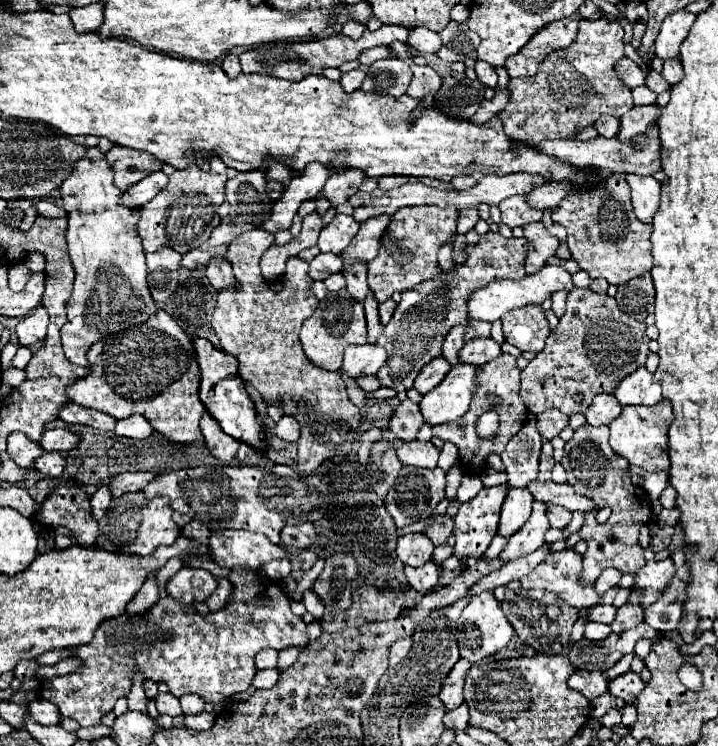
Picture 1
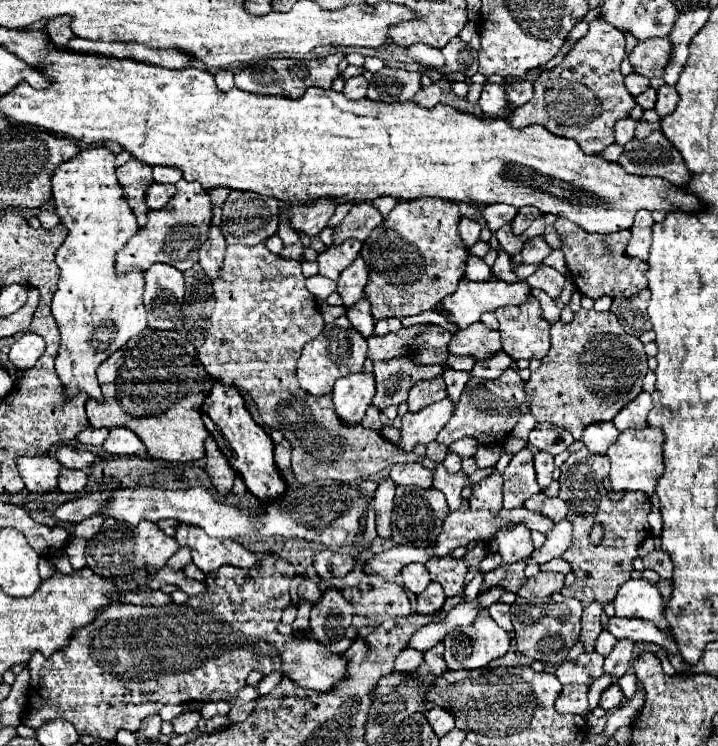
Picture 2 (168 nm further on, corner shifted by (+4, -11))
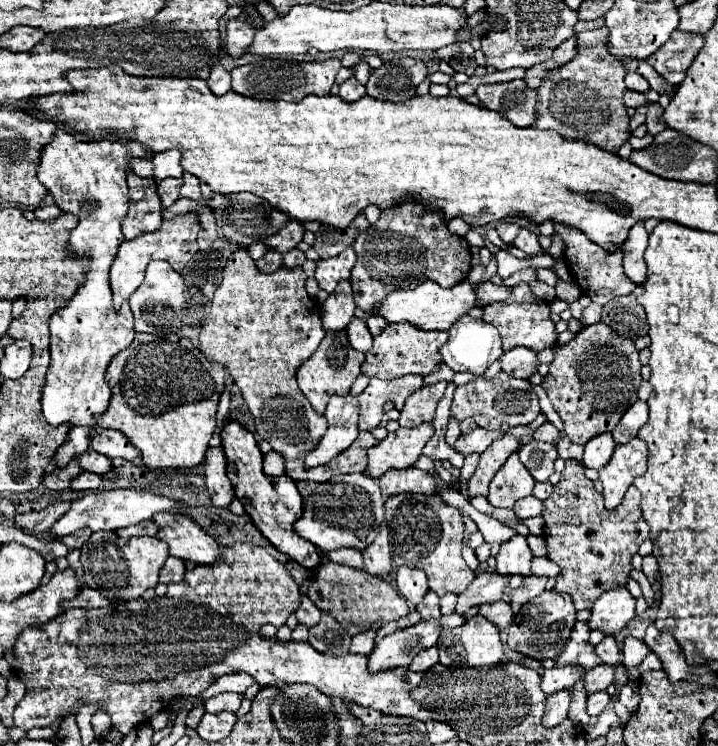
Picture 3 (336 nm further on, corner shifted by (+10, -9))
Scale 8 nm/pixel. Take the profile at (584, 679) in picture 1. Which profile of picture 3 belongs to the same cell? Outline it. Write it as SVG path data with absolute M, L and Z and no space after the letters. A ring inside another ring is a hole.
M559 690L555 694L549 694L547 696L547 702L545 702L543 724L547 728L553 728L559 722L563 722L567 718L569 704L571 704L571 690Z

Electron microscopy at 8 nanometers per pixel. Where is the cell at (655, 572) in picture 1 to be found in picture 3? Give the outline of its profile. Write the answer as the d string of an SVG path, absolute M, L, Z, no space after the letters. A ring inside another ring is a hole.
M617 586L613 590L607 590L597 598L597 602L591 608L593 616L589 620L589 626L595 630L603 630L605 634L615 634L625 628L625 624L635 618L635 598L627 590L627 586Z

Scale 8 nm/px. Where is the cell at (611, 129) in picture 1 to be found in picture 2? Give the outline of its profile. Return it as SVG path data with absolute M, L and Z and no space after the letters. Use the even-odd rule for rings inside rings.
M625 118L625 120L619 120L615 124L615 140L617 140L617 144L627 144L633 138L635 124L637 122L633 118Z

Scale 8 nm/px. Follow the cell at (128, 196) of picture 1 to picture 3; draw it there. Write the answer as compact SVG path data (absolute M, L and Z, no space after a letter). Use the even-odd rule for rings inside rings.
M166 178L165 189L158 186L157 193L163 206L171 206L179 198L179 186L181 186L181 178Z

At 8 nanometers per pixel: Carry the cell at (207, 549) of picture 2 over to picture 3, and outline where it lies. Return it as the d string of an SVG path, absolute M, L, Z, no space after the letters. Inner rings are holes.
M157 514L153 520L159 526L157 538L169 544L169 554L195 564L213 564L221 560L219 542L209 536L197 522L179 514Z

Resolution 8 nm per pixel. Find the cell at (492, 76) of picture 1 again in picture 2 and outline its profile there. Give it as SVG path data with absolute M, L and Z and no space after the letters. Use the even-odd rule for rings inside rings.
M485 82L485 88L479 98L479 106L485 116L493 116L493 118L495 116L507 118L513 112L505 94L505 88L501 84L491 84L491 82Z

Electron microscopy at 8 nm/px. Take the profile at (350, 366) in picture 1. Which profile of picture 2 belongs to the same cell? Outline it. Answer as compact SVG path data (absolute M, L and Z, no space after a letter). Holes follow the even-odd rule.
M351 374L335 382L333 404L339 420L347 426L361 424L371 400L375 396L373 374Z

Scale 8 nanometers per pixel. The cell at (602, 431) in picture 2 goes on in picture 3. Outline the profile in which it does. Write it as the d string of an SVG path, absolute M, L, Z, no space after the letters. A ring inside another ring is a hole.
M609 432L597 434L597 436L593 436L593 438L585 444L583 464L585 464L587 468L599 470L599 468L603 468L603 466L609 462L613 450L615 450L615 440L613 440L613 436L611 436Z

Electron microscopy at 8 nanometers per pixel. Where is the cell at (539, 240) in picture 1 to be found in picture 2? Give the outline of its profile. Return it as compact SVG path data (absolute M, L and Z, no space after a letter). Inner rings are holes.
M535 236L527 240L521 256L525 264L541 264L543 258L549 256L549 252L551 252L551 246L543 240L543 236Z

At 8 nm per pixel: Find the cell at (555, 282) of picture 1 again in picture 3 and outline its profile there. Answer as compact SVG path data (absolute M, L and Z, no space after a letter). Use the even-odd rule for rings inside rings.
M463 280L453 288L441 288L435 282L423 282L417 286L417 290L399 290L389 294L389 298L385 298L385 302L381 304L381 316L387 322L413 322L415 326L421 326L423 330L449 330L449 326L469 314L471 308L475 308L475 290L473 286Z

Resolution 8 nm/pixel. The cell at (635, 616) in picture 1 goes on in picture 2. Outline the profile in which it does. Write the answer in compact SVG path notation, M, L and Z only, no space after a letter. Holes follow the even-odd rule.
M619 640L615 650L605 658L605 674L613 676L613 680L617 682L629 668L629 662L631 662L631 654L633 654L633 642L631 640Z

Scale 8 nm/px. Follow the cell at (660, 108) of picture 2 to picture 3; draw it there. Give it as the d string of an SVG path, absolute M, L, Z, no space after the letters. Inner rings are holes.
M659 102L649 104L649 110L647 110L647 122L645 122L645 124L647 124L647 132L653 134L653 136L667 128L665 122L663 122L663 108L661 108Z

